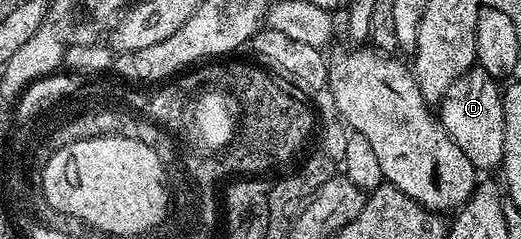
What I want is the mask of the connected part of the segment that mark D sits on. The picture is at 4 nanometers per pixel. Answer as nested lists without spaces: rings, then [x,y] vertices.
[[[474,66],[449,87],[439,105],[439,119],[442,126],[455,142],[455,146],[459,146],[459,150],[463,150],[463,154],[467,154],[467,158],[471,158],[471,162],[478,170],[500,169],[505,159],[505,123],[503,122],[503,102],[501,101],[503,88],[502,85],[497,84],[500,83],[491,74],[487,74],[487,70]]]

